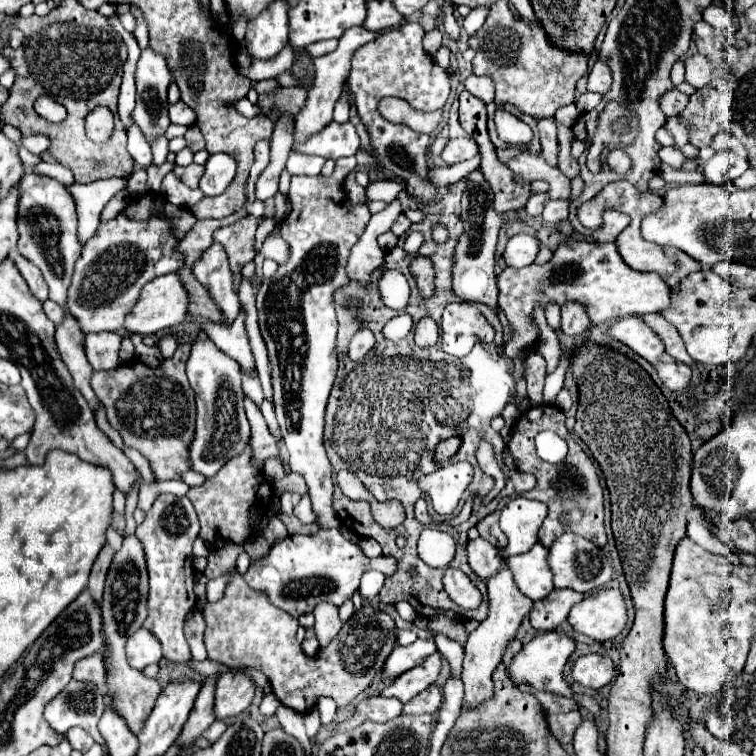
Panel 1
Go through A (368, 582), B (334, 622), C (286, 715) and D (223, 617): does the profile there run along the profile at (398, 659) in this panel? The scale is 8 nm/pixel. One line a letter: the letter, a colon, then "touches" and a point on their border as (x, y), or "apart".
A: apart
B: apart
C: apart
D: touches (387, 657)

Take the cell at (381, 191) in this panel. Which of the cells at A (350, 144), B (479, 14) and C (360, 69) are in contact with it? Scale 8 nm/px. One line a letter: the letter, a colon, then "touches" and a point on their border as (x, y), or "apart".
A: apart
B: apart
C: touches (401, 181)

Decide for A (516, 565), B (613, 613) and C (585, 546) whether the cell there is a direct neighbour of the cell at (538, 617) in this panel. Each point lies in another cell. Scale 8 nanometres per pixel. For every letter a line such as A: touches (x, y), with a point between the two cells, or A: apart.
A: touches (544, 596)
B: touches (573, 606)
C: touches (570, 588)

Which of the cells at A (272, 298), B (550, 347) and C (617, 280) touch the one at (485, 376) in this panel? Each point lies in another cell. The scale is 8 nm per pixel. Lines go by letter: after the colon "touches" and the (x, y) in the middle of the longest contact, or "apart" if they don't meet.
A: touches (335, 376)
B: apart
C: touches (505, 352)

